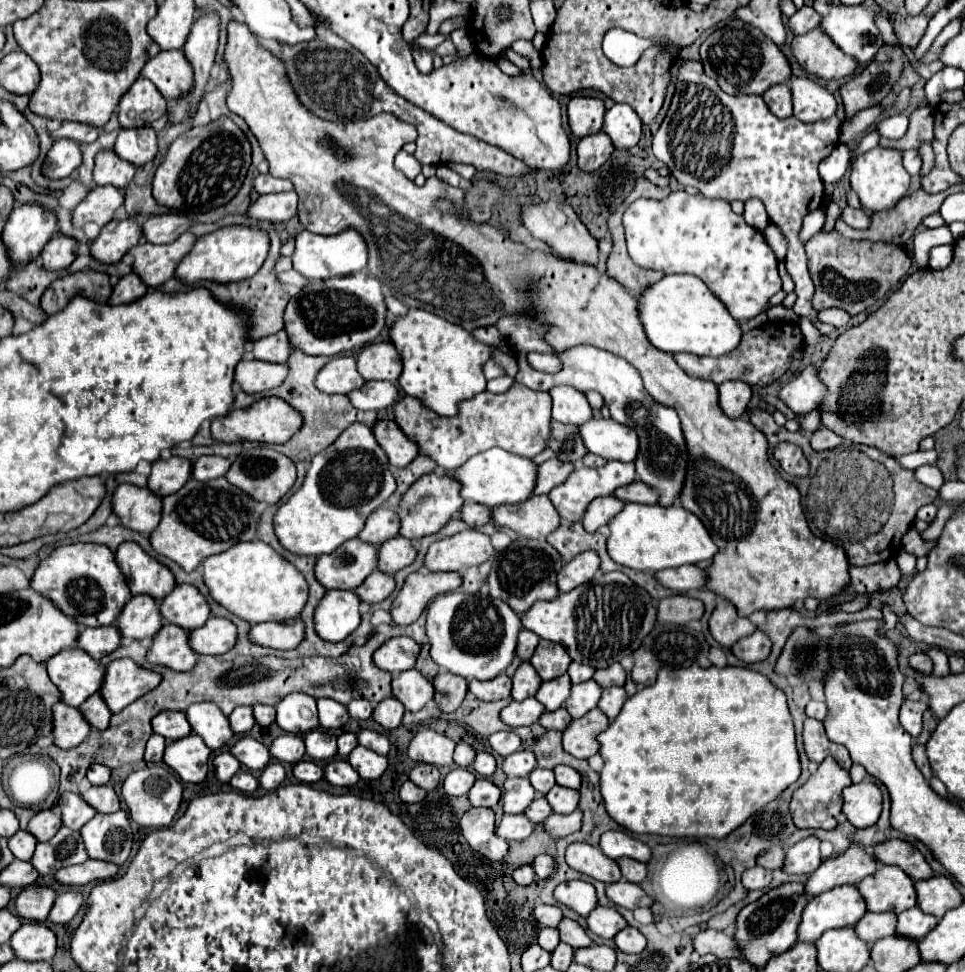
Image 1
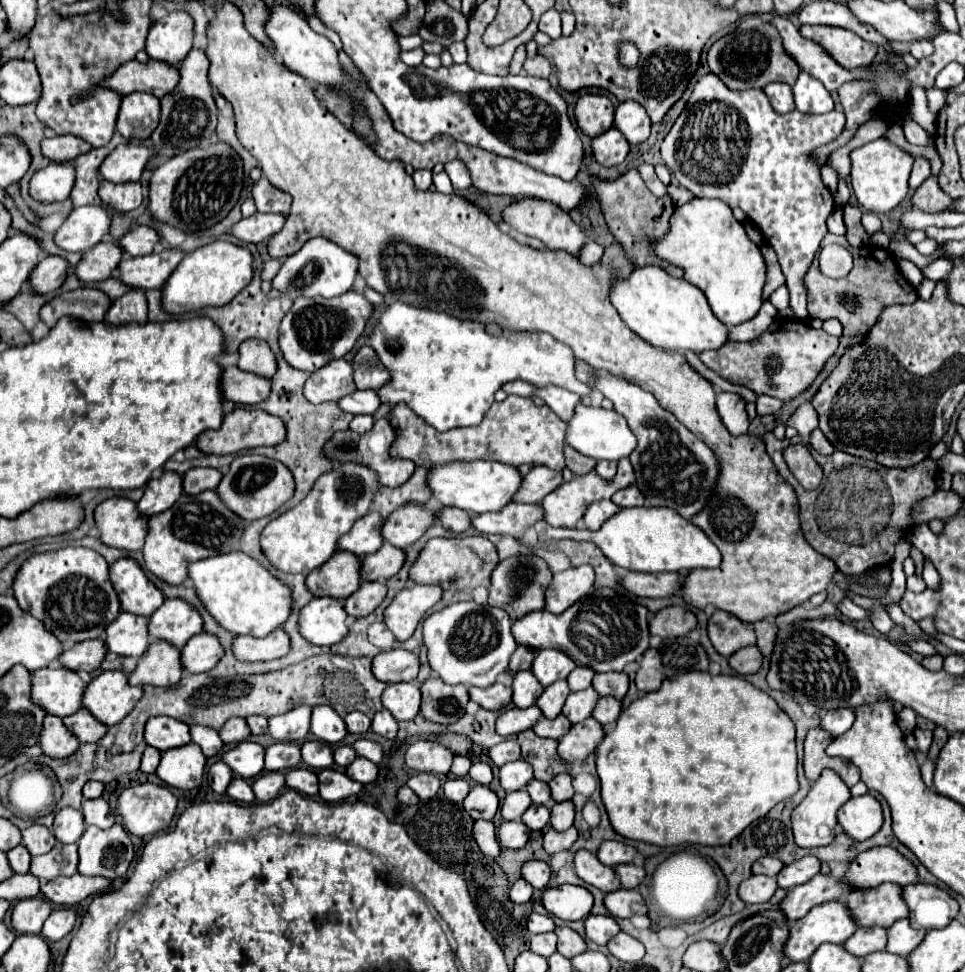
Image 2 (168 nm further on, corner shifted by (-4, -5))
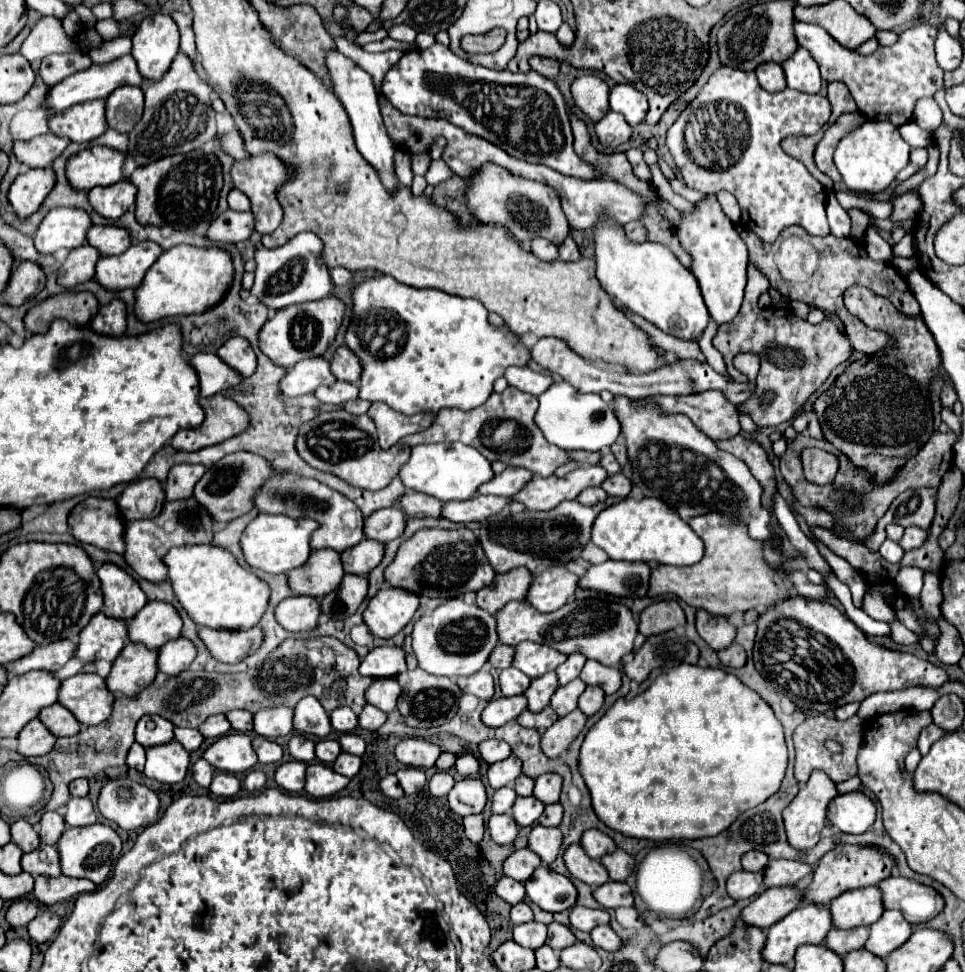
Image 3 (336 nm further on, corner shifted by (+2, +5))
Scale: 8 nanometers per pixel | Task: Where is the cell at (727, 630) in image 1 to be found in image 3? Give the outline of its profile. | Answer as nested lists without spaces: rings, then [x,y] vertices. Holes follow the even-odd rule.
[[[698,610],[696,630],[702,636],[702,640],[716,652],[722,648],[728,648],[736,638],[736,628],[728,624],[724,616],[714,616],[706,610]]]

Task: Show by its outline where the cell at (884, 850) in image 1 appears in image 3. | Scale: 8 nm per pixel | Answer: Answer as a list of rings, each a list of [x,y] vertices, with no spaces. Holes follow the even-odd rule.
[[[840,844],[820,858],[818,868],[812,874],[812,882],[806,888],[802,888],[804,902],[814,902],[814,904],[820,904],[820,906],[828,906],[842,892],[856,890],[856,888],[866,888],[866,886],[876,886],[878,882],[888,878],[894,868],[896,868],[894,860],[878,848]]]

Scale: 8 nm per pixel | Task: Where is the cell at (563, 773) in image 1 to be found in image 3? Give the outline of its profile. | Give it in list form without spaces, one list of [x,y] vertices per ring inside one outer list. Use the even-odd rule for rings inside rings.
[[[542,774],[536,778],[534,784],[534,796],[544,804],[554,804],[560,798],[562,790],[562,778],[558,774]]]

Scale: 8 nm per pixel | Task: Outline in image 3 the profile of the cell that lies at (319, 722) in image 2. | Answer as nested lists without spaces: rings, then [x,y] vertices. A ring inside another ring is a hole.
[[[306,696],[294,706],[294,730],[318,738],[326,738],[332,730],[328,712],[322,708],[322,704],[318,704],[314,696]]]

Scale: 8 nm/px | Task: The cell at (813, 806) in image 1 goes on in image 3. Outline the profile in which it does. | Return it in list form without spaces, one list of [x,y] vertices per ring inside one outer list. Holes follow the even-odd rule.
[[[814,770],[810,774],[810,780],[800,788],[796,798],[784,808],[784,826],[786,826],[788,844],[792,848],[808,850],[808,848],[814,848],[818,844],[820,832],[822,832],[824,824],[826,824],[826,806],[836,794],[838,794],[836,784],[822,770]]]

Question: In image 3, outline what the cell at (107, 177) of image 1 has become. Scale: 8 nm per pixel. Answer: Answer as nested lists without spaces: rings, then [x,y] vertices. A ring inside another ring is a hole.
[[[128,180],[104,188],[98,186],[88,192],[88,202],[92,204],[92,208],[100,212],[100,216],[110,220],[118,220],[134,204],[134,198],[136,188]]]

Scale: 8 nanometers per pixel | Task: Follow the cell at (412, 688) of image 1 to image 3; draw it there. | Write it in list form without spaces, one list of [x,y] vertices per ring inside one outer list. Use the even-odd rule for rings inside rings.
[[[378,678],[366,690],[366,702],[380,708],[382,712],[396,710],[396,702],[402,690],[394,678]]]

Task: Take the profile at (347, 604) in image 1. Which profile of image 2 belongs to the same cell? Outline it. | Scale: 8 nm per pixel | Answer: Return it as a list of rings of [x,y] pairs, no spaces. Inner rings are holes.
[[[314,598],[300,610],[300,634],[318,646],[332,646],[348,636],[344,602],[336,598]]]

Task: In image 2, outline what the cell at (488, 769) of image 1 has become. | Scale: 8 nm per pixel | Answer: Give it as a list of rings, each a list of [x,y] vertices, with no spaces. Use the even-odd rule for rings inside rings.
[[[476,762],[472,768],[470,768],[470,778],[472,780],[476,780],[478,784],[490,784],[492,782],[492,768],[490,768],[490,764],[486,764],[486,762]]]

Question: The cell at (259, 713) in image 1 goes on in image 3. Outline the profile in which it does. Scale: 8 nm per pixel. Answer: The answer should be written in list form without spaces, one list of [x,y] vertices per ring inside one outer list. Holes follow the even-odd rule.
[[[232,710],[226,714],[226,720],[236,732],[252,732],[252,714],[246,710]]]

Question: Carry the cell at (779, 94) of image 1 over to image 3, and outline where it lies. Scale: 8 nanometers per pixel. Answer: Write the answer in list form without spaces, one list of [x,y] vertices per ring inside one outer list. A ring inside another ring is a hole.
[[[760,64],[756,68],[756,76],[758,76],[758,82],[764,90],[768,92],[780,92],[786,88],[786,78],[784,78],[784,70],[780,64]]]

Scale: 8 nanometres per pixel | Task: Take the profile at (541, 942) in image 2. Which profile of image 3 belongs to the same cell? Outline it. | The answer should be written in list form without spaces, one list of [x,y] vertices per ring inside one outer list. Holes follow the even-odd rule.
[[[526,922],[514,926],[514,942],[524,948],[538,950],[546,942],[546,926],[540,922]]]

